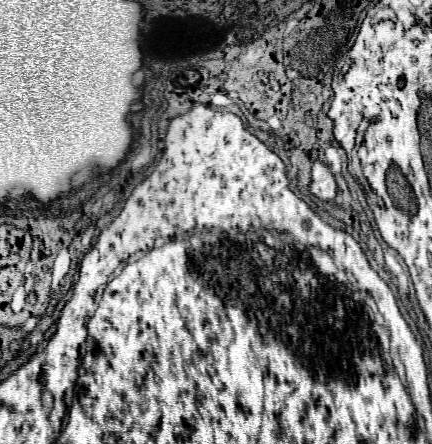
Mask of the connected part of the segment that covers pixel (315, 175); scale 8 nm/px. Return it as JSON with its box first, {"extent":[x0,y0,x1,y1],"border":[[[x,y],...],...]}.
{"extent":[310,162,338,200],"border":[[[314,162],[312,166],[312,184],[310,184],[310,192],[314,196],[318,196],[320,200],[334,200],[338,186],[334,180],[334,174],[330,172],[330,168],[322,162]]]}

